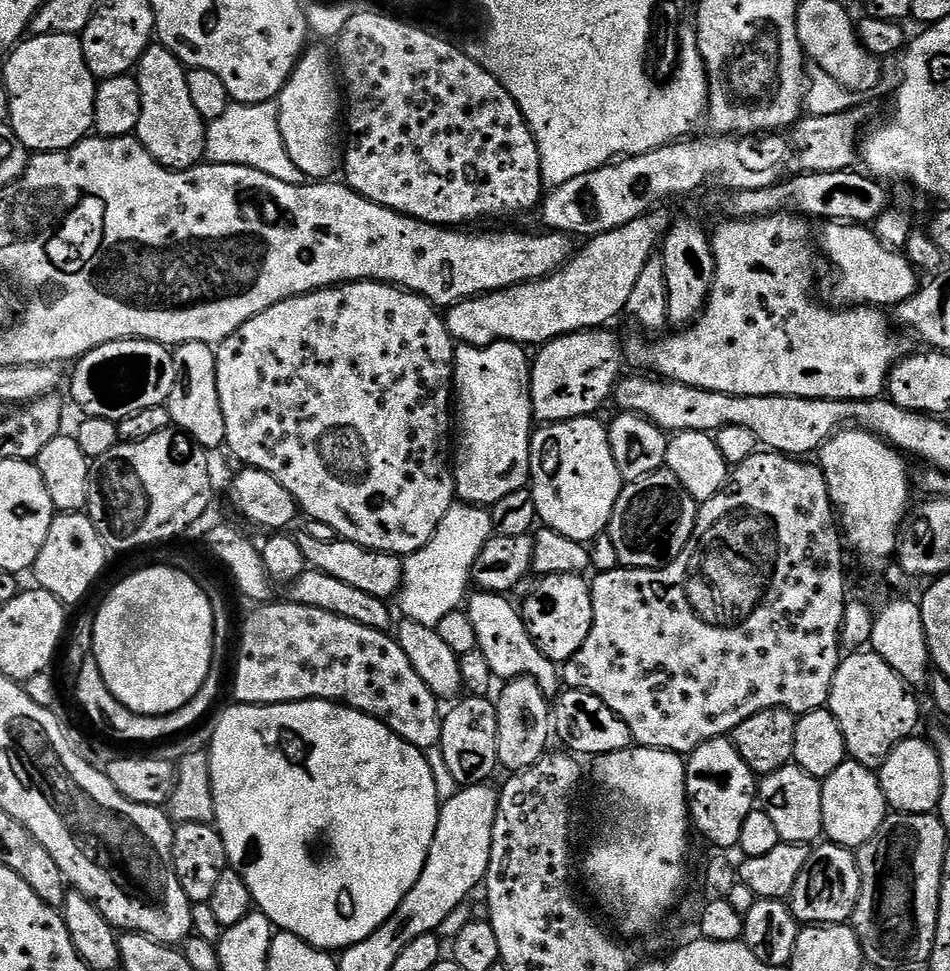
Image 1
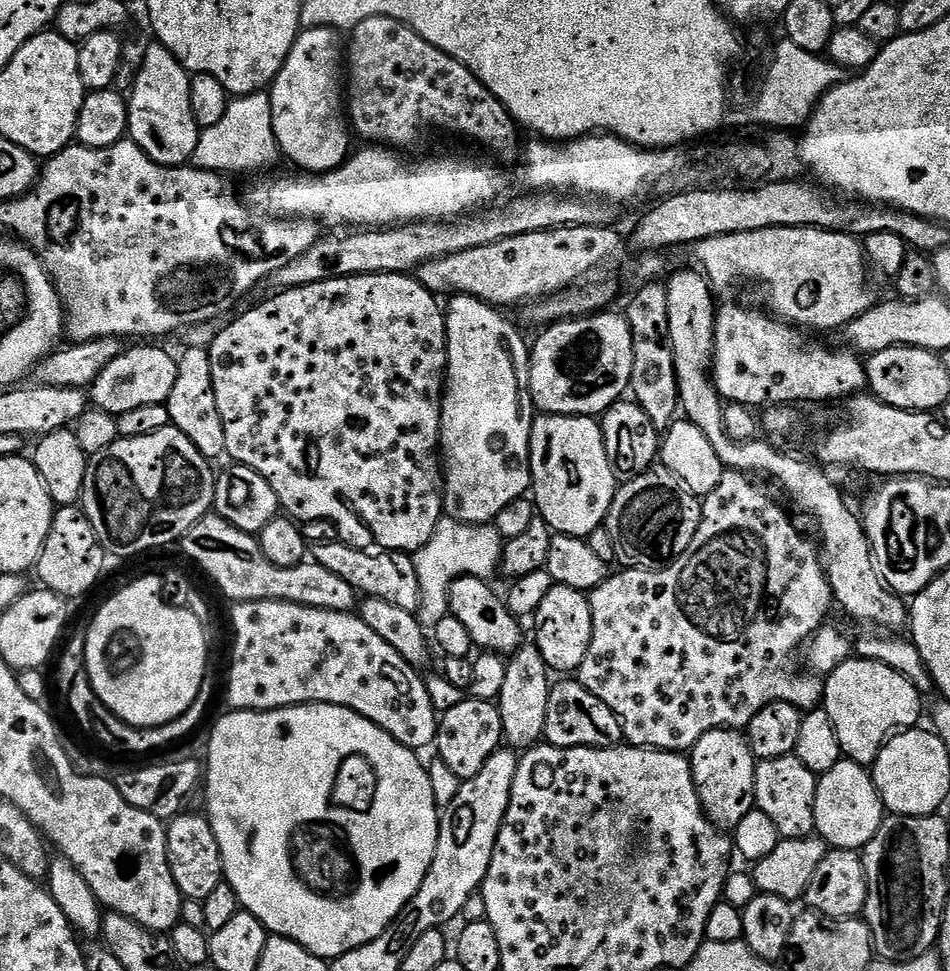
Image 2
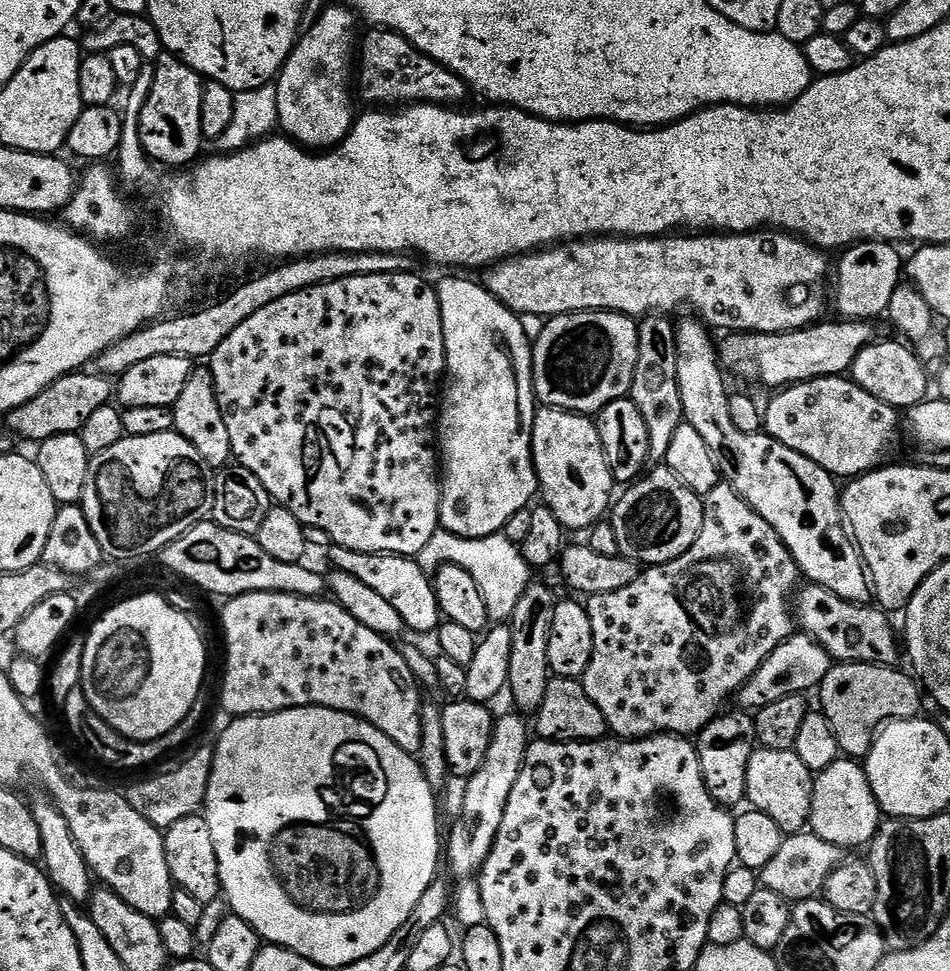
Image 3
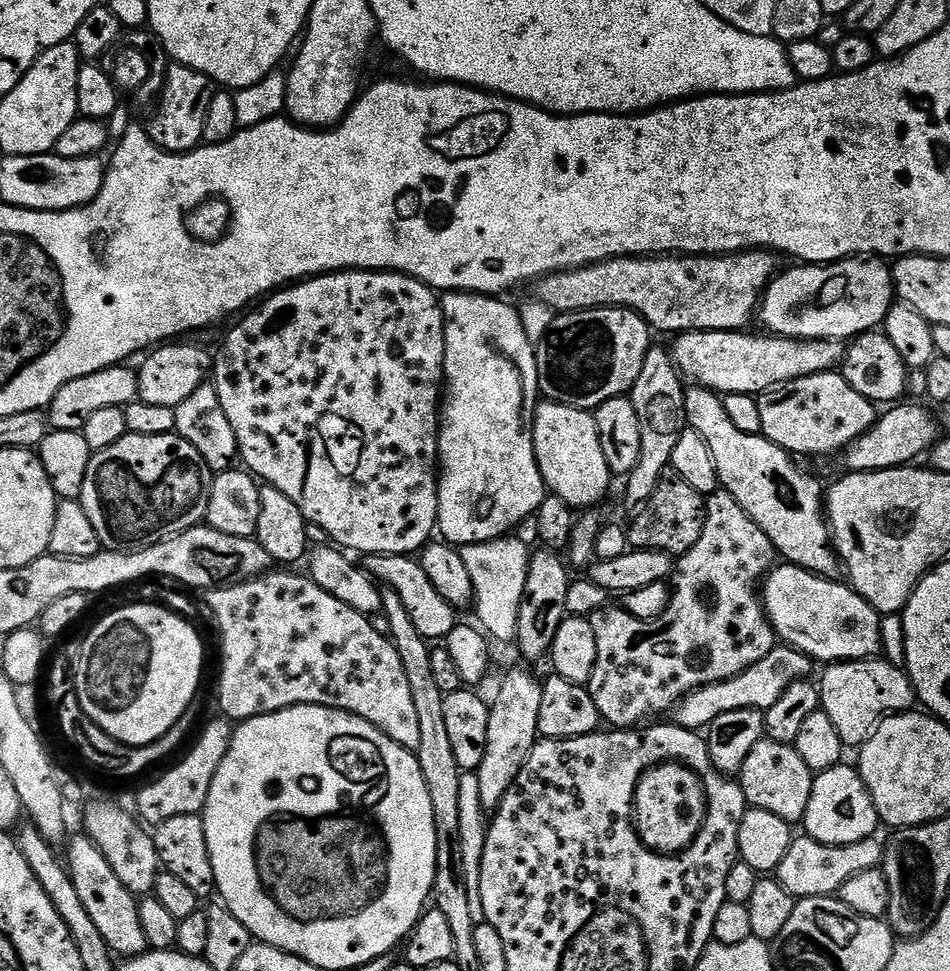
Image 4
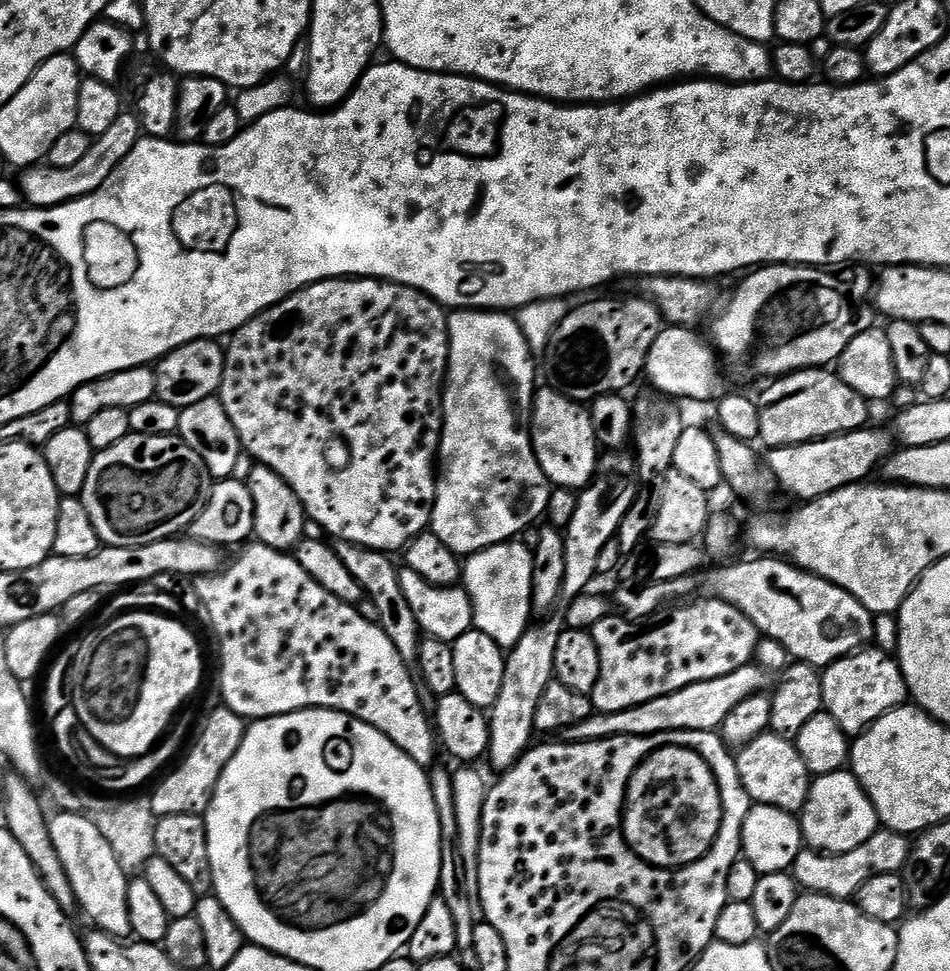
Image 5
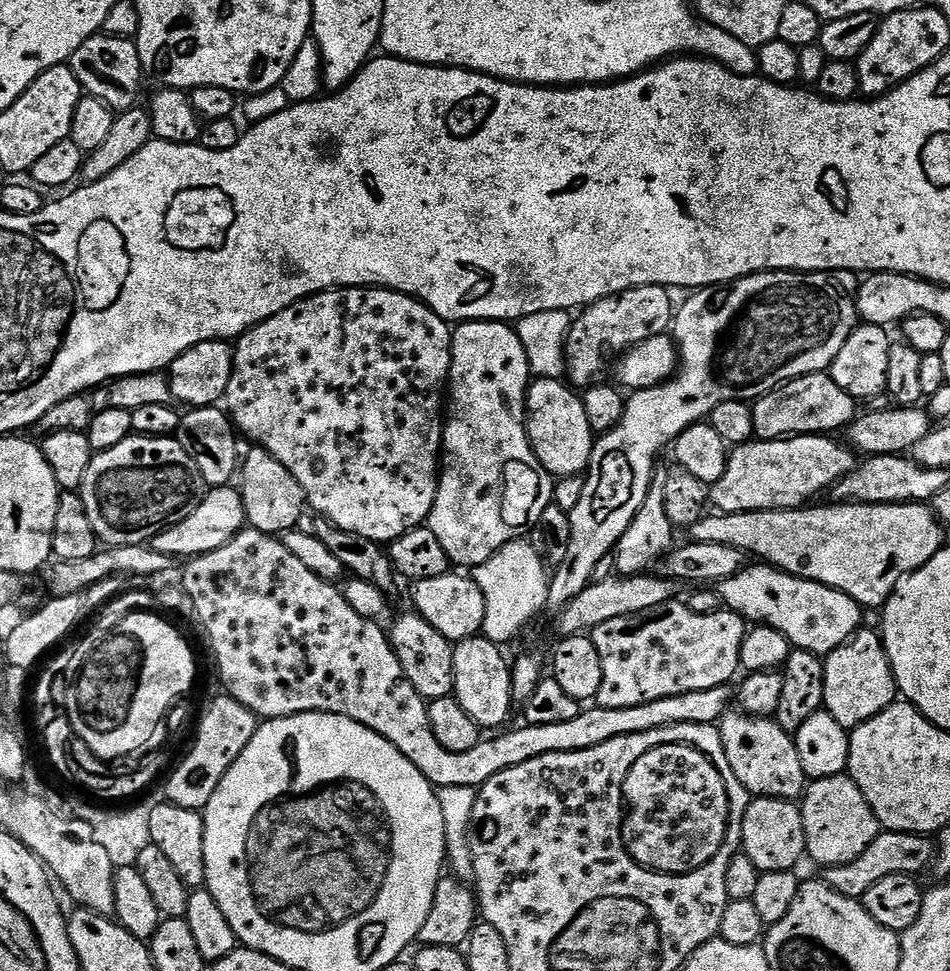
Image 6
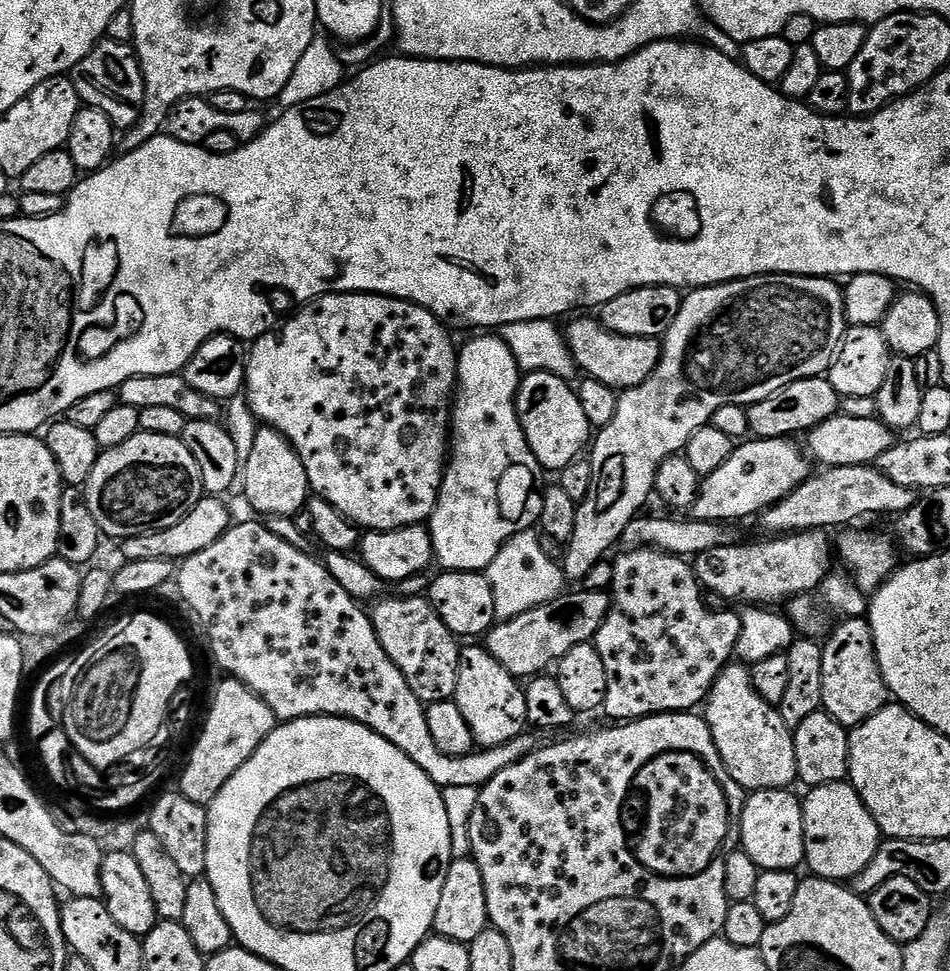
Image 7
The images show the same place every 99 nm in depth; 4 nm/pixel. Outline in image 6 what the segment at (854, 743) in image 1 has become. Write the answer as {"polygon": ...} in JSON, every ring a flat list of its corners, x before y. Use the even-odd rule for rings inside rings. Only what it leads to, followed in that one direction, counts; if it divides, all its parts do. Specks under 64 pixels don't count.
{"polygon":[[868,626,861,627,851,640,823,657,823,662,826,676,823,711,828,712,838,726,849,730,857,728,897,703,896,679,879,631,871,632]]}

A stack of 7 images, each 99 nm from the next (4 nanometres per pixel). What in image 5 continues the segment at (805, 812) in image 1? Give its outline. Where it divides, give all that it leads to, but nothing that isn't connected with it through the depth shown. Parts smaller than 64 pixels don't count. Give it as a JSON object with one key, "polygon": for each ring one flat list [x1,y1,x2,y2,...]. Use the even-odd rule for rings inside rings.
{"polygon":[[765,734,754,738,735,753,736,769,746,794,755,803,781,808,793,814,804,811,813,777,798,754,795,743,781,736]]}

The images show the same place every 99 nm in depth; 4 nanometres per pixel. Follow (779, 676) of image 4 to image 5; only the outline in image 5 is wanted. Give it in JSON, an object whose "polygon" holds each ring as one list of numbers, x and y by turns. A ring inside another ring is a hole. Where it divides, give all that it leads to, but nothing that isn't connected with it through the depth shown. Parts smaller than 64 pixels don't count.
{"polygon":[[753,662,734,670,734,674,710,678,706,682,674,690,674,694,662,694,662,698,650,698,650,702,642,702,642,706,630,706,617,712,593,711,592,716,578,722,578,726,564,729,563,739,569,744,581,744,615,736,653,736,663,732,716,732,726,714,730,714,730,710,734,710,738,702,746,702,746,698,759,696,767,689,764,687,768,684,768,676,758,664]]}

